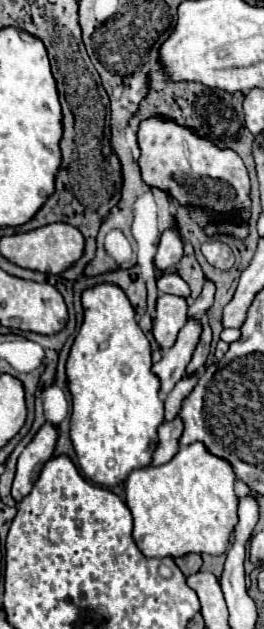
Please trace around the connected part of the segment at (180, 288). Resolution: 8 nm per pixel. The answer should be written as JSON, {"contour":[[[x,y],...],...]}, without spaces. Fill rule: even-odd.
{"contour":[[[163,273],[157,279],[157,287],[163,293],[173,293],[173,295],[181,295],[181,297],[189,297],[189,287],[187,283],[177,275],[177,273]]]}

